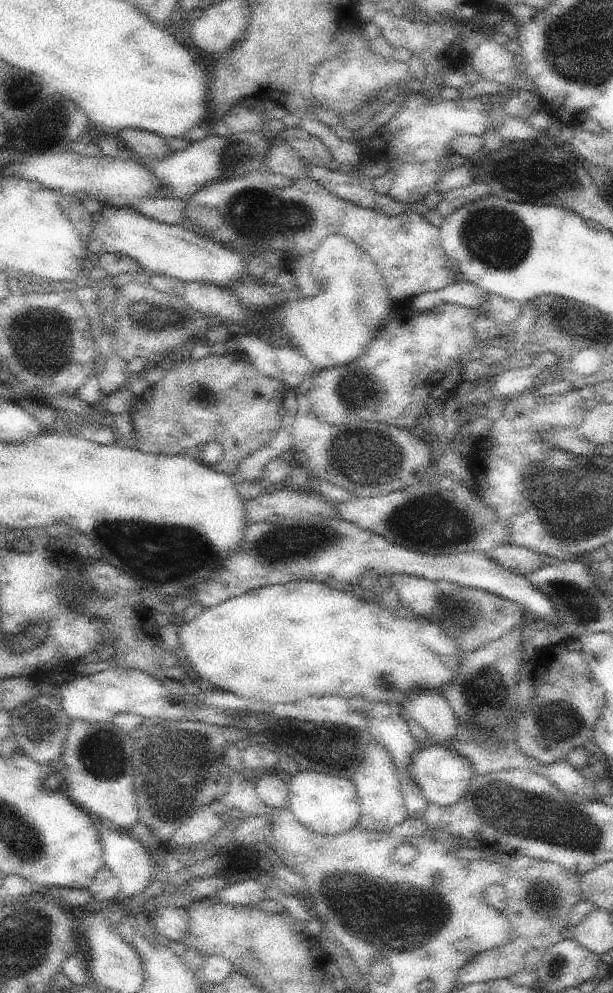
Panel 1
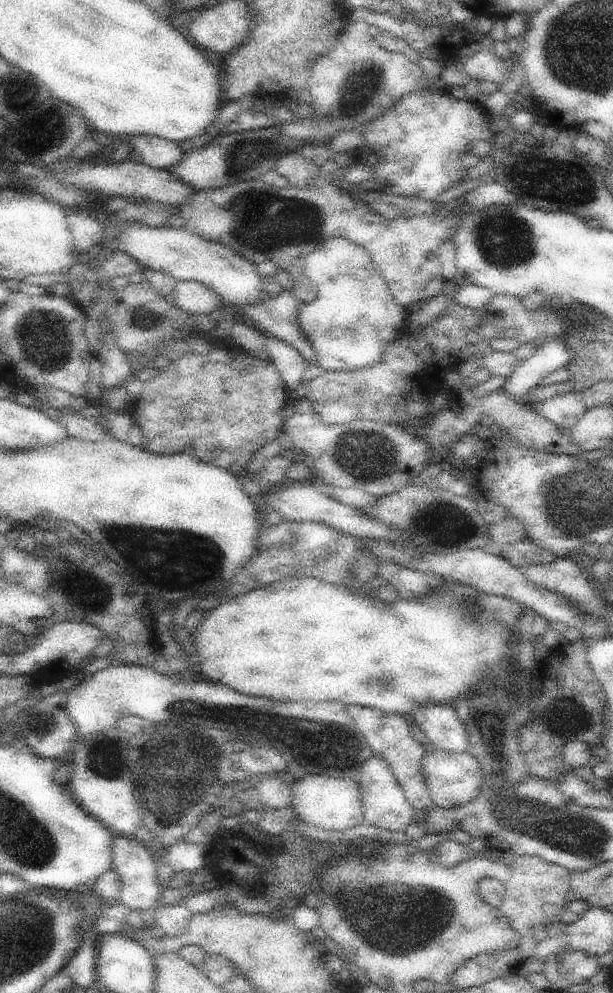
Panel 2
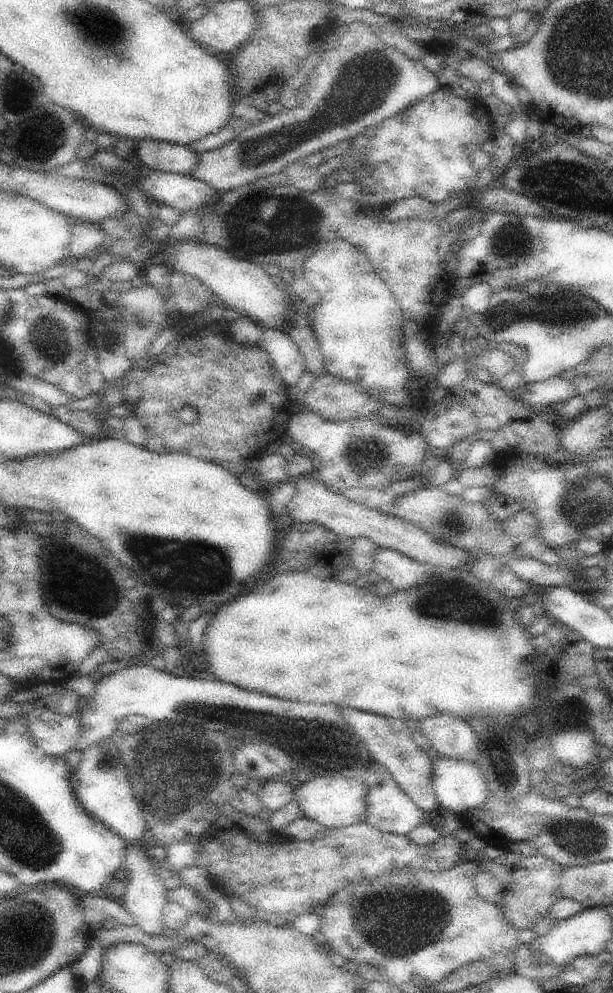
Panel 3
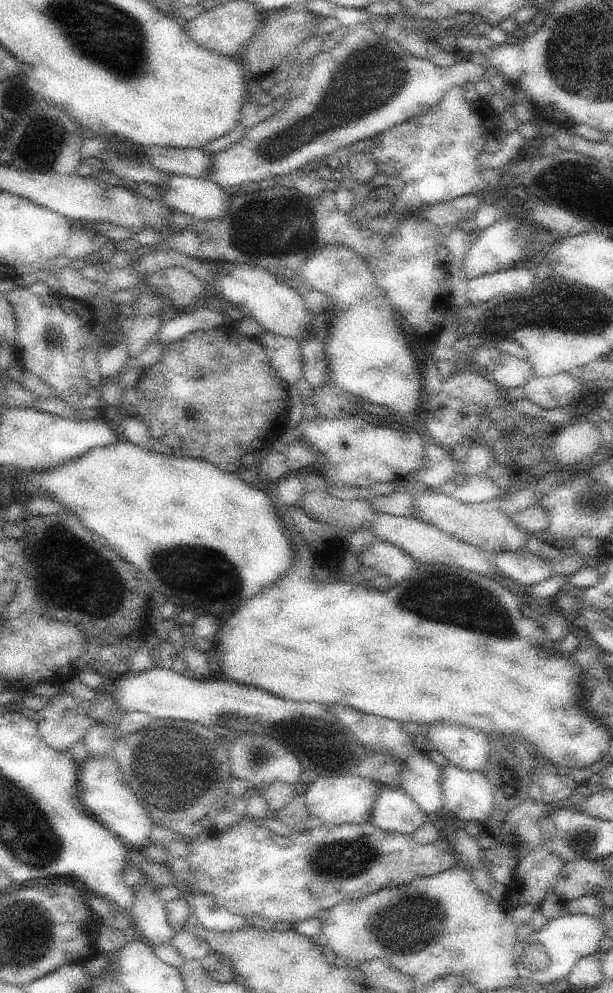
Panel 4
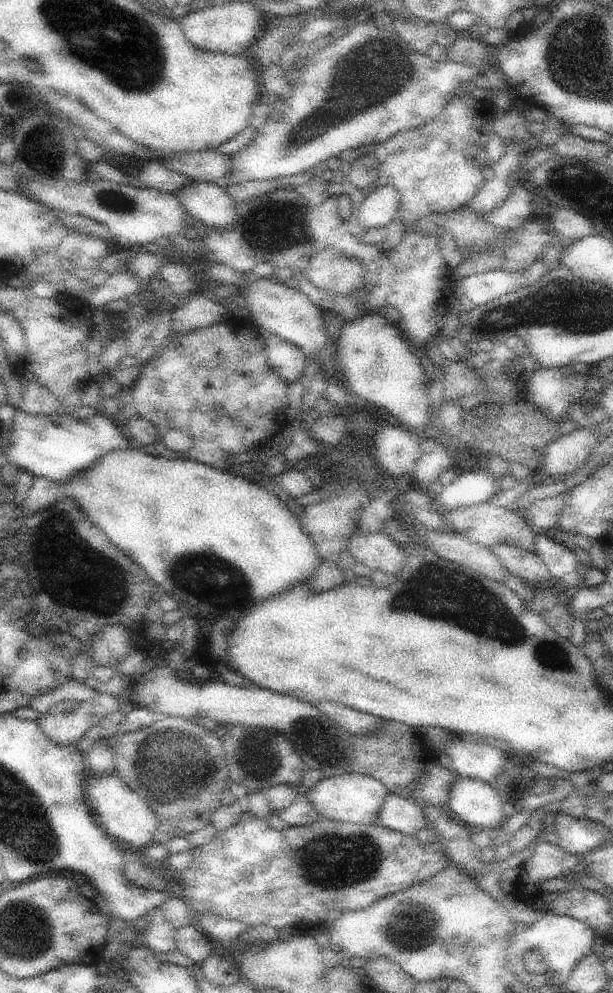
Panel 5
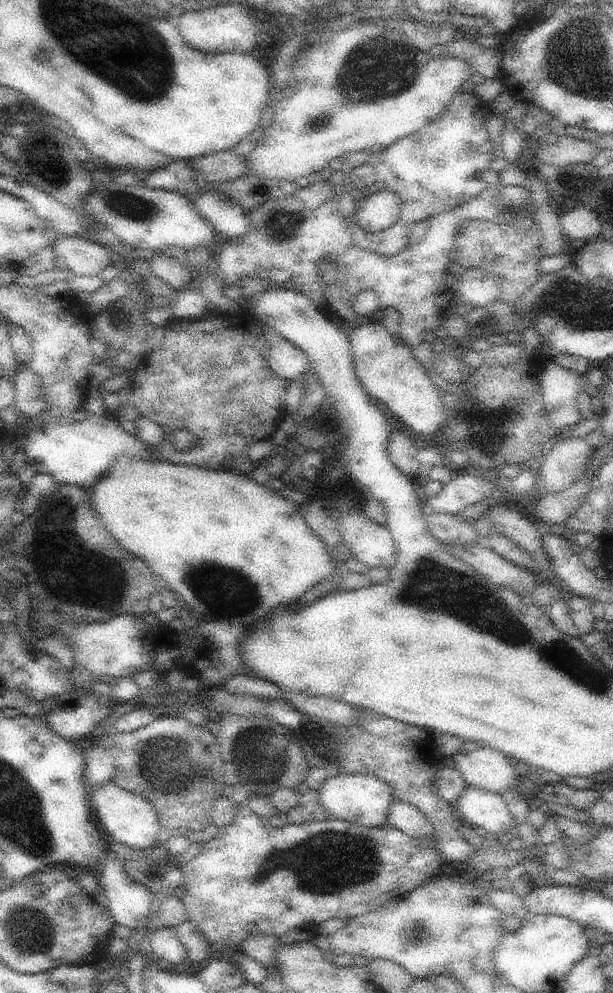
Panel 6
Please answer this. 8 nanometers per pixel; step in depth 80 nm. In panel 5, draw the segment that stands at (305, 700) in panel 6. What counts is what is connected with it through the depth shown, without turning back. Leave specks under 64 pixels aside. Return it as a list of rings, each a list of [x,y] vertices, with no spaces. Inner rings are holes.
[[[322,700],[316,704],[316,708],[330,720],[338,722],[351,735],[374,734],[380,728],[381,720],[376,716],[338,702]]]

